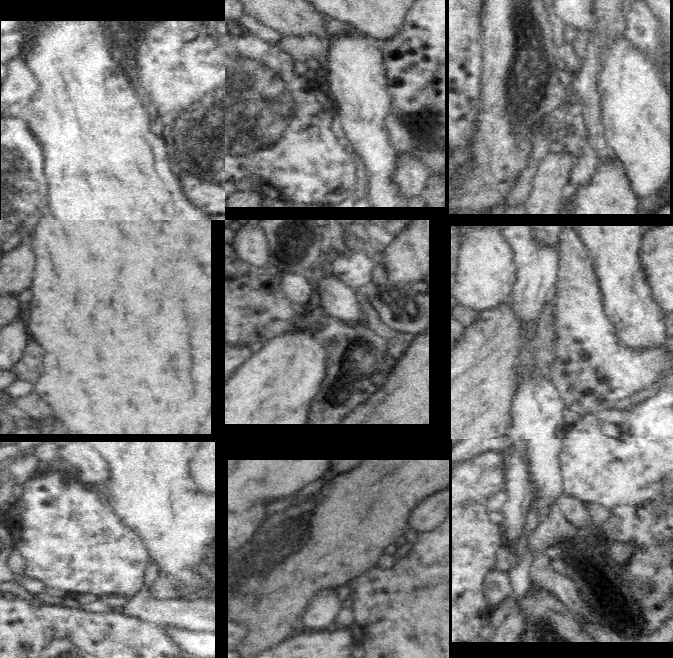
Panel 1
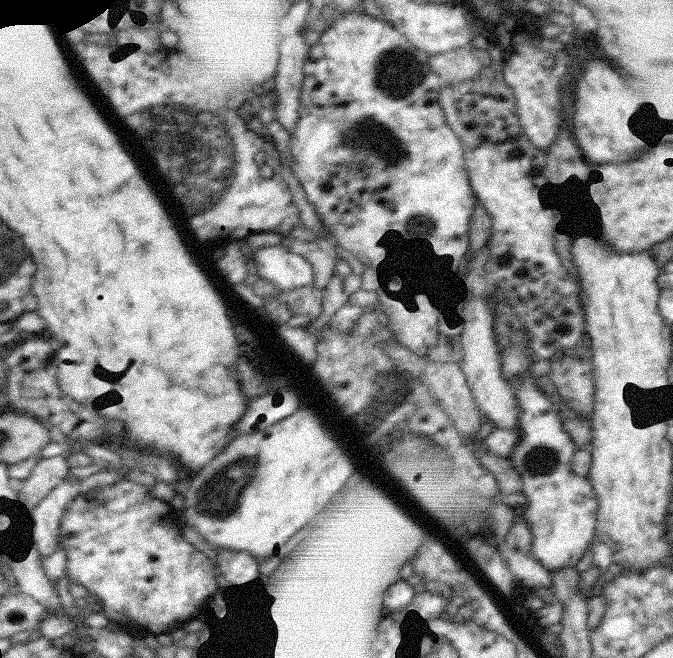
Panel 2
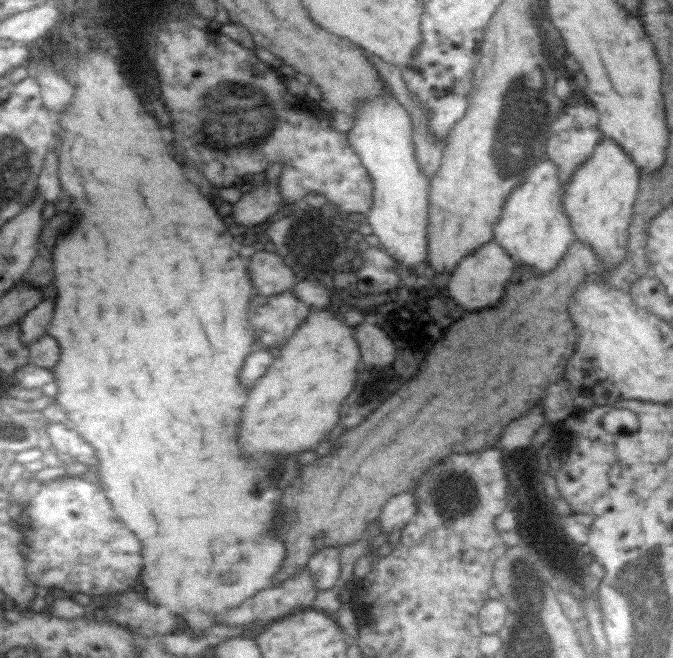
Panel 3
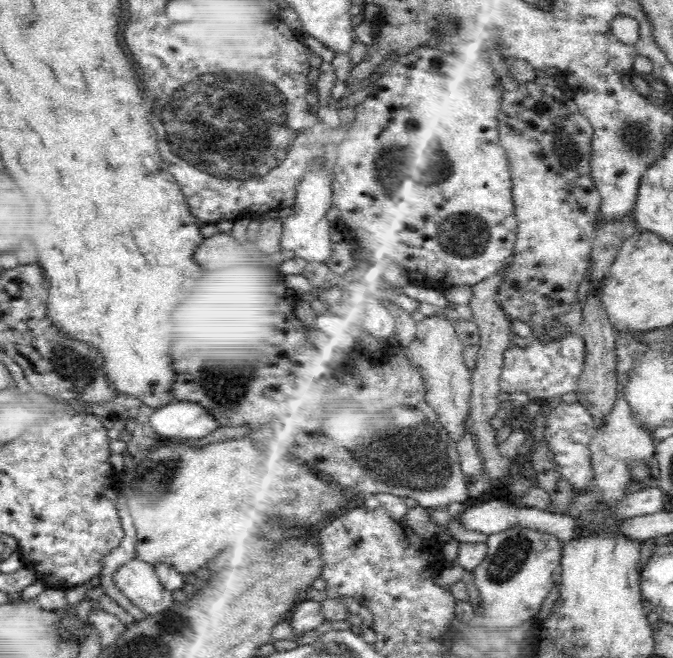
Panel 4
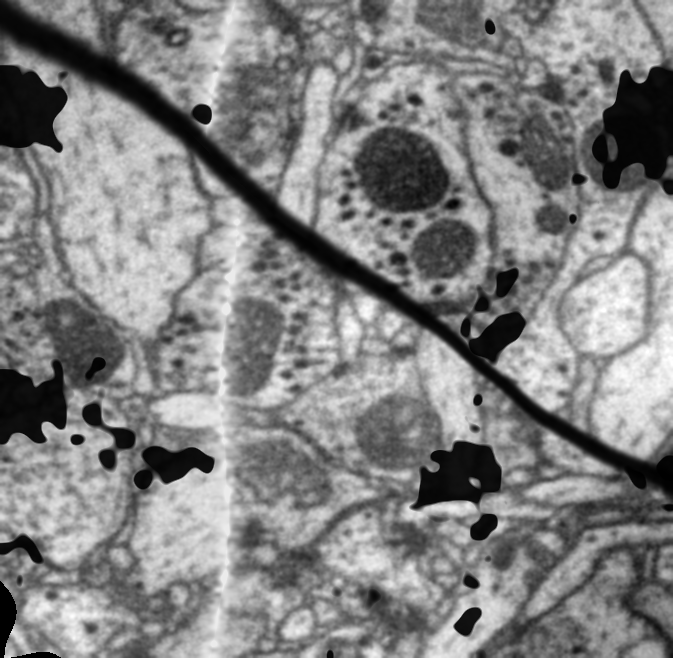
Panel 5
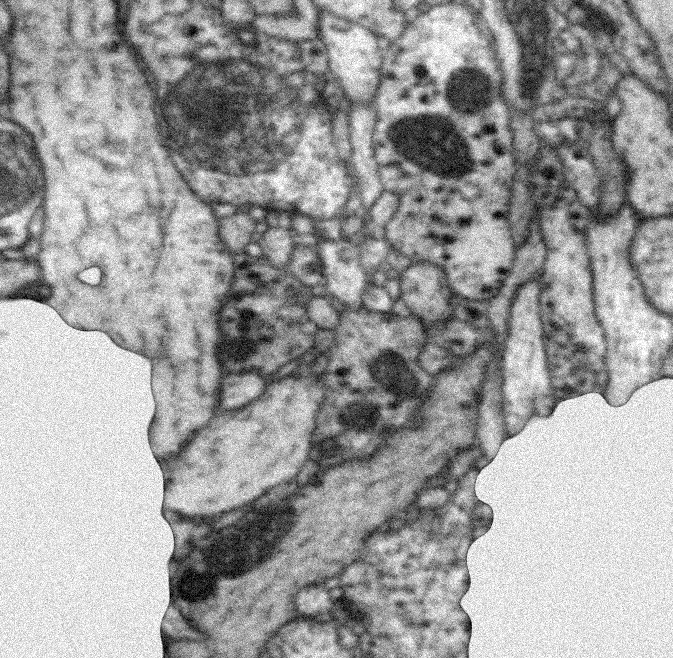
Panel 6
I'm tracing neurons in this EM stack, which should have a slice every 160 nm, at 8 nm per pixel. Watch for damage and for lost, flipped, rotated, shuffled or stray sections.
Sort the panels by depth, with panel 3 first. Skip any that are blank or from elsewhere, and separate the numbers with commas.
3, 1, 6, 2, 4, 5

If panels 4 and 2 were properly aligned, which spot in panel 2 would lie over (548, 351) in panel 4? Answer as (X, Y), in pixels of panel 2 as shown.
(530, 318)

